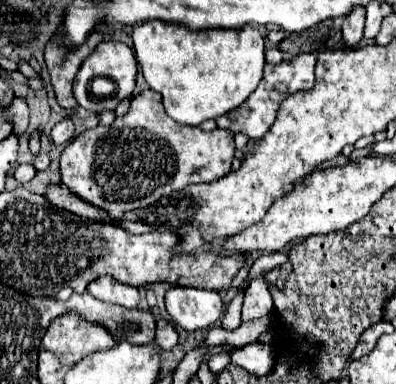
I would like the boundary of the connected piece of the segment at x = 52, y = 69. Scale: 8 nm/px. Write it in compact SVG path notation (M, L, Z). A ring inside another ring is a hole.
M96 31L96 35L92 35L92 39L88 39L88 43L84 47L80 47L80 51L76 55L60 55L60 47L56 47L54 43L46 45L44 51L44 61L50 73L50 81L56 93L56 99L60 103L60 107L64 107L70 113L78 107L74 95L72 95L72 81L80 69L80 63L94 51L94 47L102 41L102 35Z

